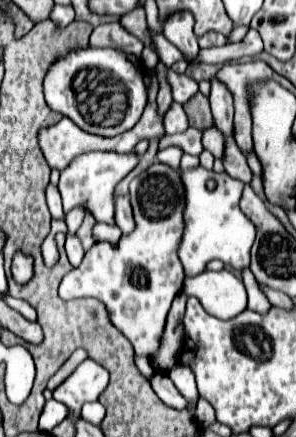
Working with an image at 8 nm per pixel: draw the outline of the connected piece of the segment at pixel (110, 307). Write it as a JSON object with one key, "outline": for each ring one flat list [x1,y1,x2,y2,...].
{"outline":[[155,162,145,172,135,176,129,186,129,198,133,206,135,230,131,234,123,234,117,246,109,242,97,242,85,254,79,268,67,272,63,277,58,293,61,299,69,301,74,298,99,298,109,312,109,320,119,332,133,344,135,354,151,356,155,348,159,348,159,336,165,328,165,318,173,298,183,288,183,266,175,256,175,248,179,246,179,236,183,232,183,184,179,184,179,172,167,168,165,164]]}

